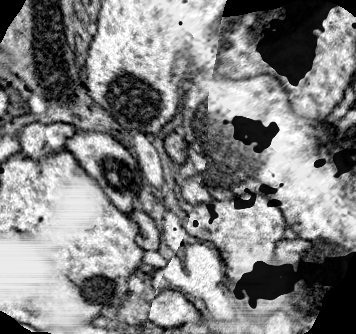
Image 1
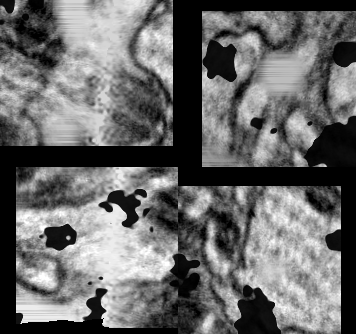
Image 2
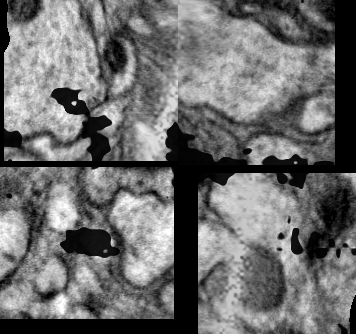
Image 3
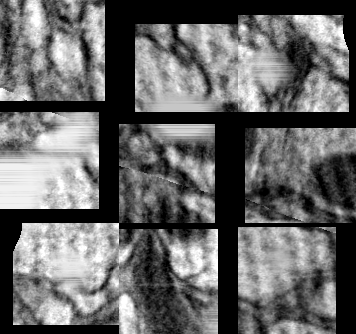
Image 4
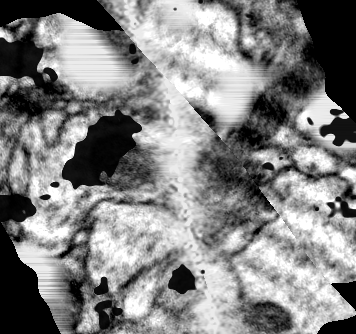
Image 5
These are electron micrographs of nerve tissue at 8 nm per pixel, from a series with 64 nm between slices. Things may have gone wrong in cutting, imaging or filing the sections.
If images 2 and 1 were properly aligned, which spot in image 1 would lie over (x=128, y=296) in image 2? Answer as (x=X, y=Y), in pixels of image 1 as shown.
(x=85, y=32)

